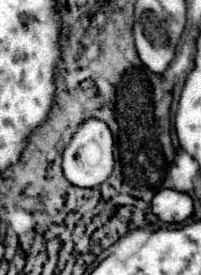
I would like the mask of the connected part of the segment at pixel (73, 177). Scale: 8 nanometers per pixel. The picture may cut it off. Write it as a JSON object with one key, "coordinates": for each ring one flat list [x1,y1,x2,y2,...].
{"coordinates":[[90,118,90,120,82,122,78,132,72,136,72,142,64,150,62,168,64,168,66,180,74,186,80,186,80,188,100,186,112,174,112,168,115,165,115,156,112,154,114,145,115,142,112,134,110,134,110,128,102,120]]}

